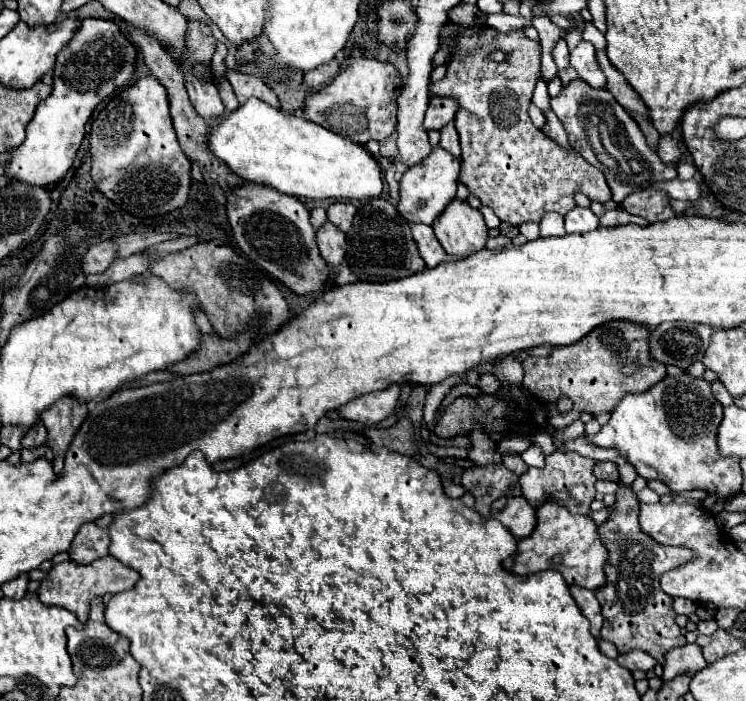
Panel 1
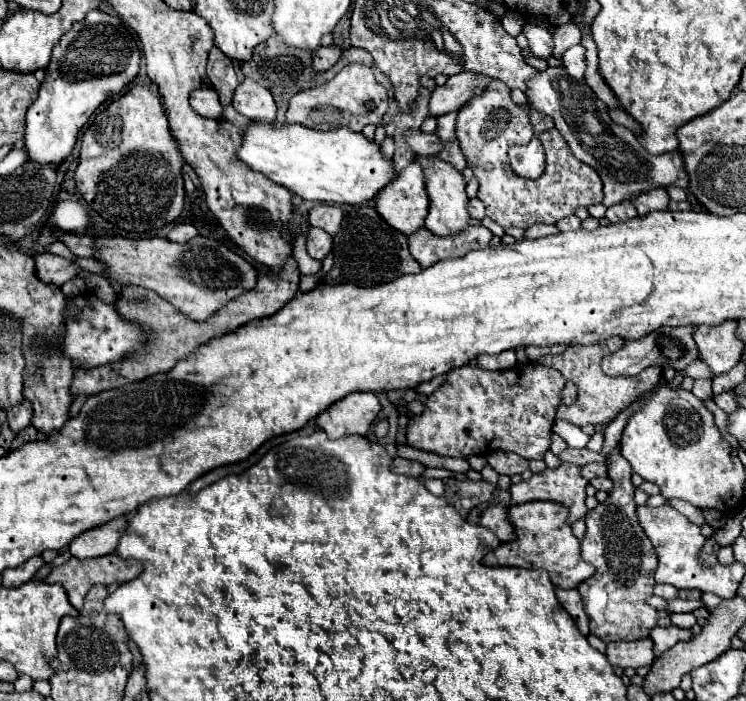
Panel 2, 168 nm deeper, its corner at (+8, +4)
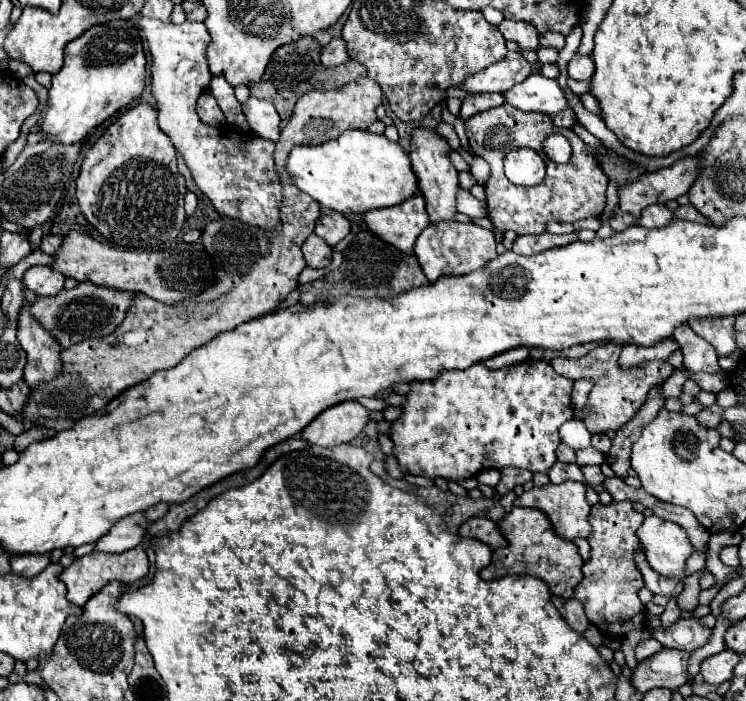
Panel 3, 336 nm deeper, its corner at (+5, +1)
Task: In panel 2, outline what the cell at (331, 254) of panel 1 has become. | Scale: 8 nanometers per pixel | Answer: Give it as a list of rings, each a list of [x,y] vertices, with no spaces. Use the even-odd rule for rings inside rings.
[[[312,228],[308,230],[308,236],[306,236],[306,248],[308,248],[308,254],[316,260],[324,260],[326,254],[332,250],[332,236],[326,234],[324,230],[320,228]]]

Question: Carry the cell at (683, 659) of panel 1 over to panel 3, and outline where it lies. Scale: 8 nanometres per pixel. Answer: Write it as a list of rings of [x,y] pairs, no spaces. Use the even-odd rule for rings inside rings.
[[[695,617],[693,619],[679,619],[671,627],[657,627],[651,631],[655,639],[663,647],[675,647],[685,651],[695,651],[709,641],[711,629],[703,627]]]

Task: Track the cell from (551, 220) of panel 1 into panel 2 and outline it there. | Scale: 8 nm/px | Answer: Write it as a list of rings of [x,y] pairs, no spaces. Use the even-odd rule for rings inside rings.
[[[530,226],[524,232],[526,240],[534,240],[534,238],[542,238],[542,236],[550,236],[550,234],[558,234],[556,226]]]

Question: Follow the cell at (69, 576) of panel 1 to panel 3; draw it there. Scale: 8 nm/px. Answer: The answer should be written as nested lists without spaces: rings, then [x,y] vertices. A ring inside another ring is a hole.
[[[137,545],[135,549],[129,549],[119,555],[107,555],[107,553],[89,553],[83,555],[81,559],[75,559],[61,575],[59,579],[67,585],[67,599],[79,607],[83,607],[91,595],[95,595],[101,587],[105,587],[109,581],[121,581],[121,583],[131,583],[149,573],[149,561],[143,545]]]

